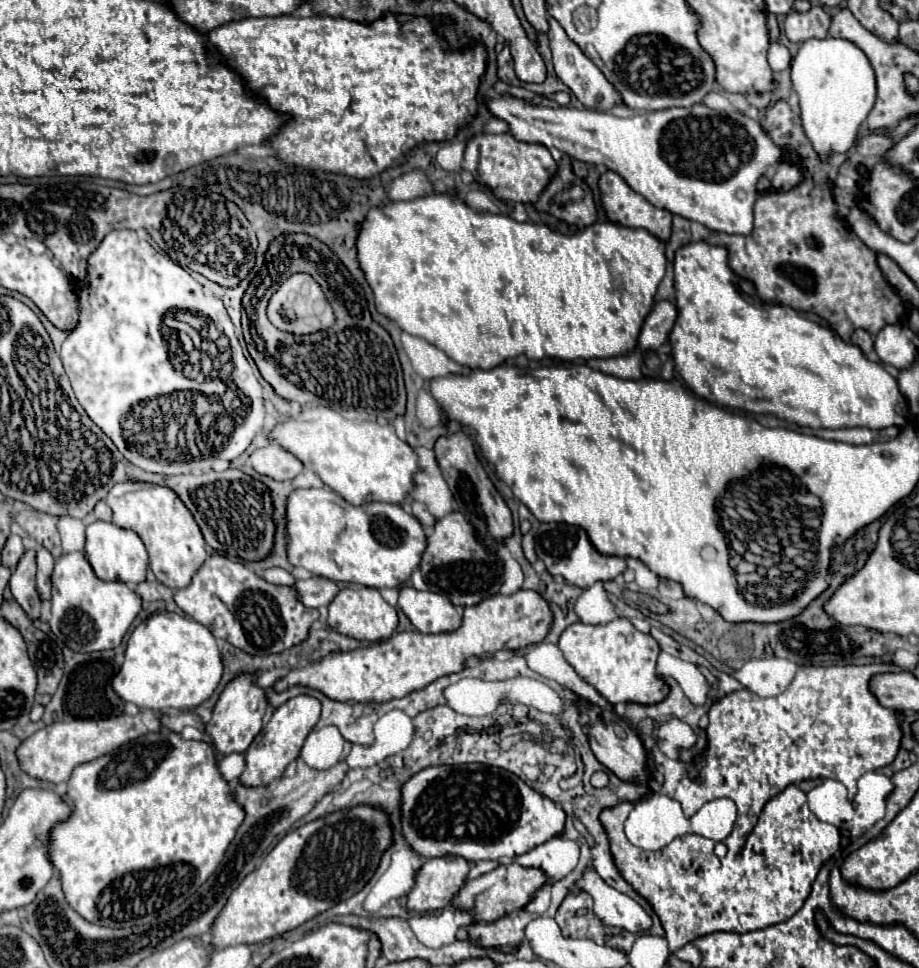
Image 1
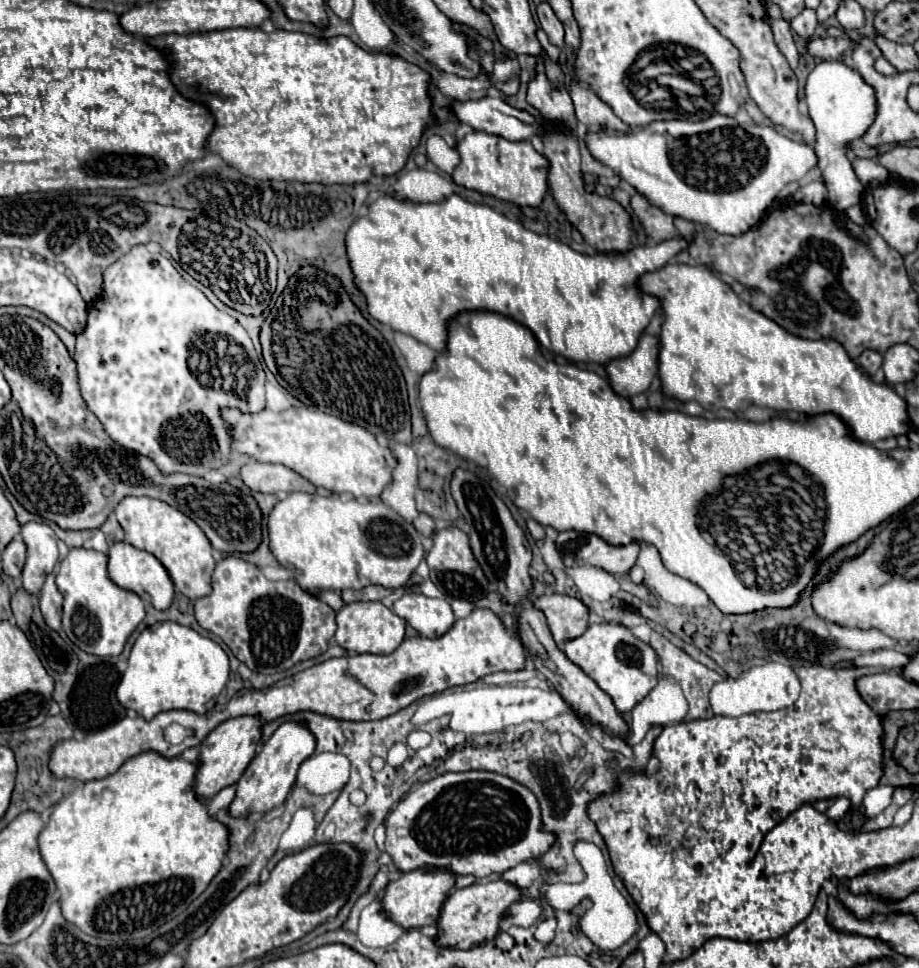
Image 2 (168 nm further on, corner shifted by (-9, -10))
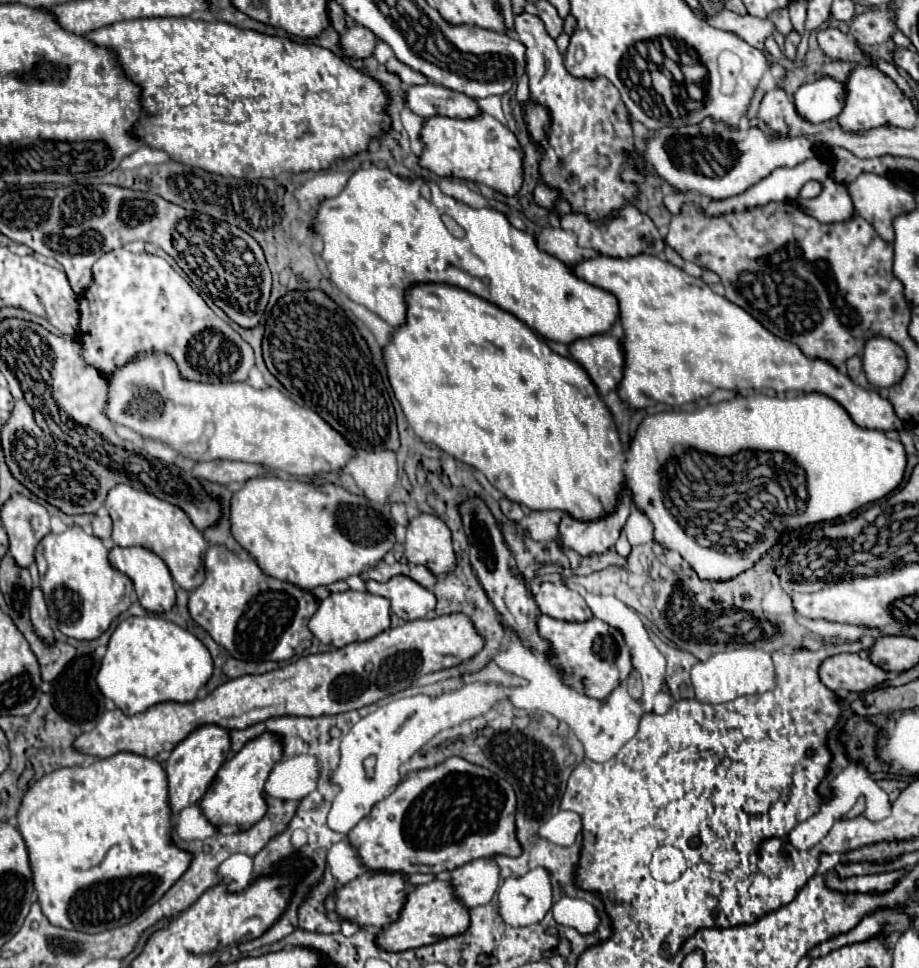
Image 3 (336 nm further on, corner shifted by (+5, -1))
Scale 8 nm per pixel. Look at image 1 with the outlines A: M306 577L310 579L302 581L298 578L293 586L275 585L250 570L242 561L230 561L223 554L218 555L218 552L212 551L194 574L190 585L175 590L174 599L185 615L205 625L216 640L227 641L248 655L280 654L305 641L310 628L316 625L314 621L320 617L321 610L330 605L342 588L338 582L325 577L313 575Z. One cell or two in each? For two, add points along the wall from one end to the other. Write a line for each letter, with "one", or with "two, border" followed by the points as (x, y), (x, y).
A: two, border (293, 586), (296, 596), (306, 606), (320, 610)

